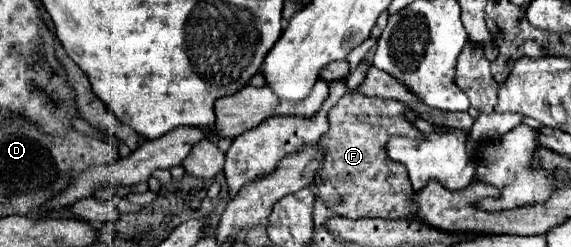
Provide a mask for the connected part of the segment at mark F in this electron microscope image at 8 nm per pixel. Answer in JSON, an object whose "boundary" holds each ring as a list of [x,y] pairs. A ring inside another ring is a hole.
{"boundary":[[[360,90],[346,92],[336,102],[336,106],[332,106],[332,110],[328,112],[330,130],[320,140],[320,152],[324,154],[324,162],[316,174],[314,188],[312,188],[316,196],[320,196],[322,200],[328,200],[328,208],[332,208],[332,212],[352,220],[377,217],[416,218],[416,204],[412,200],[414,190],[412,190],[412,184],[408,184],[408,174],[404,164],[396,164],[394,160],[388,160],[388,156],[384,156],[384,144],[388,142],[388,136],[424,136],[412,122],[406,120],[404,112],[406,112],[406,106],[402,102],[390,100],[390,98],[366,96]]]}

